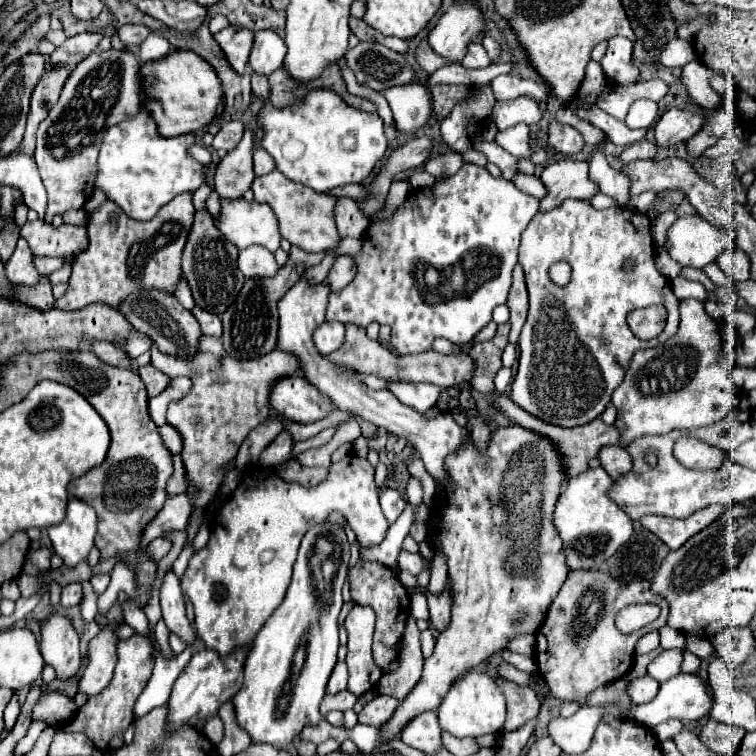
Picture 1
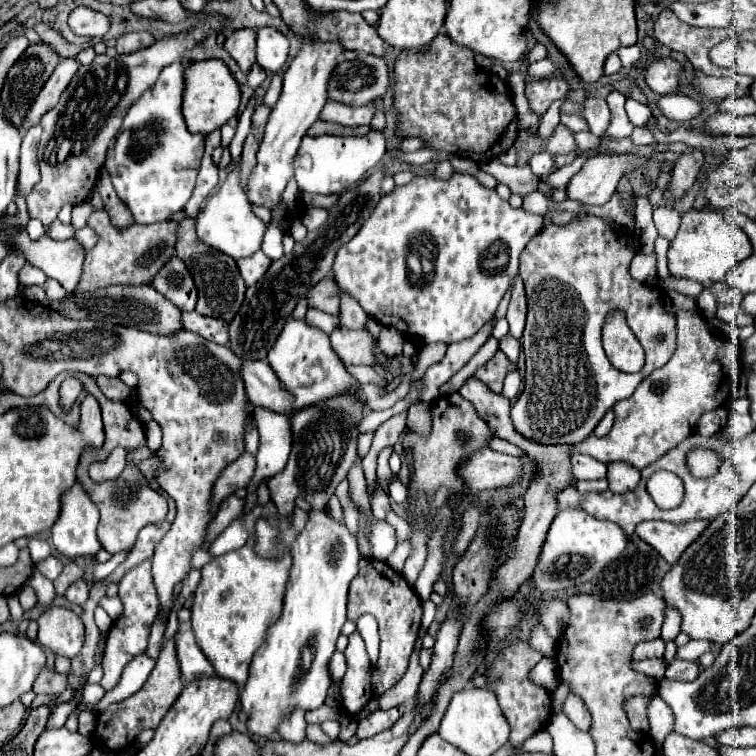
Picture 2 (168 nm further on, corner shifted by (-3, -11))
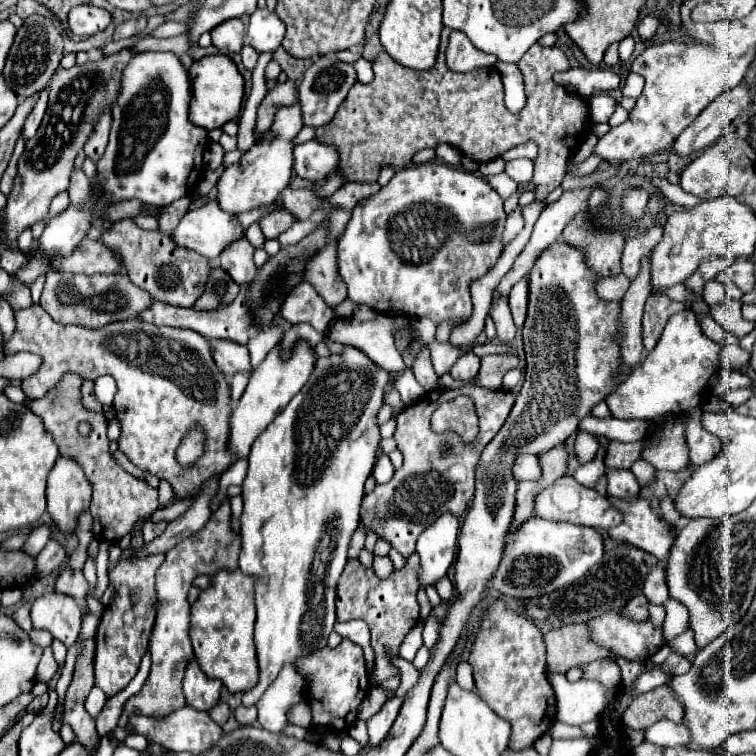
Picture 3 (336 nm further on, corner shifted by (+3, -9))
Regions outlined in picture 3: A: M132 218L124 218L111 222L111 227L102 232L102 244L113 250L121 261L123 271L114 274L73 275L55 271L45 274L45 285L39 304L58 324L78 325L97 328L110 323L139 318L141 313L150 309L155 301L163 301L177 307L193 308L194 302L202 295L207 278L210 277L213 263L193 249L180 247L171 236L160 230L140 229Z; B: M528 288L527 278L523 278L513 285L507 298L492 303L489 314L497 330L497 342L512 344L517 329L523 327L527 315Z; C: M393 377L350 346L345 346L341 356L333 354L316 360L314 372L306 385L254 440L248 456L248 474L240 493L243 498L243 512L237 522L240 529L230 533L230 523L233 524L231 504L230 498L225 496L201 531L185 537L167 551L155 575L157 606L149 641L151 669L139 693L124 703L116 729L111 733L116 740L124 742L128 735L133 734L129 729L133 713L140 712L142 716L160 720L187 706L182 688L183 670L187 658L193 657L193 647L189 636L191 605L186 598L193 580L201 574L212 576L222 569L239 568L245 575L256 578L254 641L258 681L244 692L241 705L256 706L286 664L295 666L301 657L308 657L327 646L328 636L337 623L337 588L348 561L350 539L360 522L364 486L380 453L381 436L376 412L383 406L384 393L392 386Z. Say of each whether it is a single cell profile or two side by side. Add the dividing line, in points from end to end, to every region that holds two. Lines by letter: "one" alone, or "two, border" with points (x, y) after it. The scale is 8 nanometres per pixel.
A: two, border (123, 270), (133, 284), (143, 288), (154, 299)
B: two, border (507, 298), (510, 316), (517, 328)
C: two, border (237, 530), (240, 537), (238, 567)

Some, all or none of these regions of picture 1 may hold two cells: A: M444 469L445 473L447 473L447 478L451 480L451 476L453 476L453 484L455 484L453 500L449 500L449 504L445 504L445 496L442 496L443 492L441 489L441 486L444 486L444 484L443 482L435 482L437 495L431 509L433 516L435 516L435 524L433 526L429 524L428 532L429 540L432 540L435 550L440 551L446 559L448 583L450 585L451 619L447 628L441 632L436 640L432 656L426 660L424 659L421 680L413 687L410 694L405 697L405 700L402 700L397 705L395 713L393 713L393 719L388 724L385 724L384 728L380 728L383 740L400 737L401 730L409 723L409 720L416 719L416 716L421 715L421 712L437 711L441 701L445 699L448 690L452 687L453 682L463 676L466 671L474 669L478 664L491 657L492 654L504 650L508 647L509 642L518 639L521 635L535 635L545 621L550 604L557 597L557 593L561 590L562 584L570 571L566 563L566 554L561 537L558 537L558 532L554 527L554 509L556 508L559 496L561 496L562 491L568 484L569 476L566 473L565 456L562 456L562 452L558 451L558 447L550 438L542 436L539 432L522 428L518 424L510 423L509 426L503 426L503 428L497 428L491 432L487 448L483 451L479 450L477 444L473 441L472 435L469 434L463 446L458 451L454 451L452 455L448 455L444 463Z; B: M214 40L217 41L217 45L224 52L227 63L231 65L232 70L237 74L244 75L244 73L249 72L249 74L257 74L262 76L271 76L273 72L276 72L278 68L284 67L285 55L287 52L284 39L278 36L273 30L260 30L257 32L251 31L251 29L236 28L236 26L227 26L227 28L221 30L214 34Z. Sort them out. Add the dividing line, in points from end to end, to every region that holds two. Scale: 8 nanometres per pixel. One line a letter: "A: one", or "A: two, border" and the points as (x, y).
A: one
B: two, border (254, 33), (247, 59), (248, 71)

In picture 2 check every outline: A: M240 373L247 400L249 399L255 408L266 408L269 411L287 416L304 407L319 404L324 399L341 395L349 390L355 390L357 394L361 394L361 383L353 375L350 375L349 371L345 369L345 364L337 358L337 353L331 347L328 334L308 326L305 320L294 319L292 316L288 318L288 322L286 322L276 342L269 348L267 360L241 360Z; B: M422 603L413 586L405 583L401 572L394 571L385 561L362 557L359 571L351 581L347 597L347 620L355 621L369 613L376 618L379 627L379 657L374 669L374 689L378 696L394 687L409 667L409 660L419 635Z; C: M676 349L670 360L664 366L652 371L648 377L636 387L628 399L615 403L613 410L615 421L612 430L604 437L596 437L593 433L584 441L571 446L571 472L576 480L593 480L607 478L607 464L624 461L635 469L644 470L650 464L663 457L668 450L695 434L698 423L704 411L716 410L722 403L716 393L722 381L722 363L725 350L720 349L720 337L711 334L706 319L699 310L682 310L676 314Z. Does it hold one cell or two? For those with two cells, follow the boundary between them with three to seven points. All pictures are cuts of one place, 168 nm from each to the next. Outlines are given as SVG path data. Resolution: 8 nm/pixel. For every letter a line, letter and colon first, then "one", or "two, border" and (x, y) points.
A: two, border (267, 360), (266, 362), (292, 398), (292, 404), (297, 409)
B: one
C: two, border (571, 455), (574, 453), (587, 453), (606, 464)

